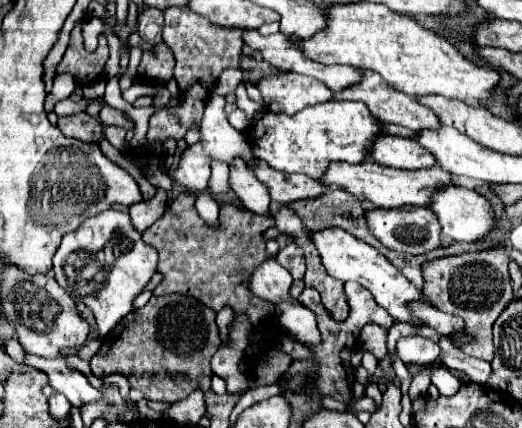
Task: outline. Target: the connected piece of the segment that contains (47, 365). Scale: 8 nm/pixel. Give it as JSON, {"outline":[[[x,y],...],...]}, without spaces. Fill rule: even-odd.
{"outline":[[[25,352],[23,364],[29,368],[35,368],[39,372],[45,372],[49,378],[49,386],[55,392],[61,392],[67,396],[67,400],[81,408],[91,400],[97,400],[103,396],[101,390],[93,388],[87,380],[85,374],[81,374],[77,368],[67,366],[67,354],[61,352],[59,358],[41,358],[41,356],[33,356],[29,352]]]}

